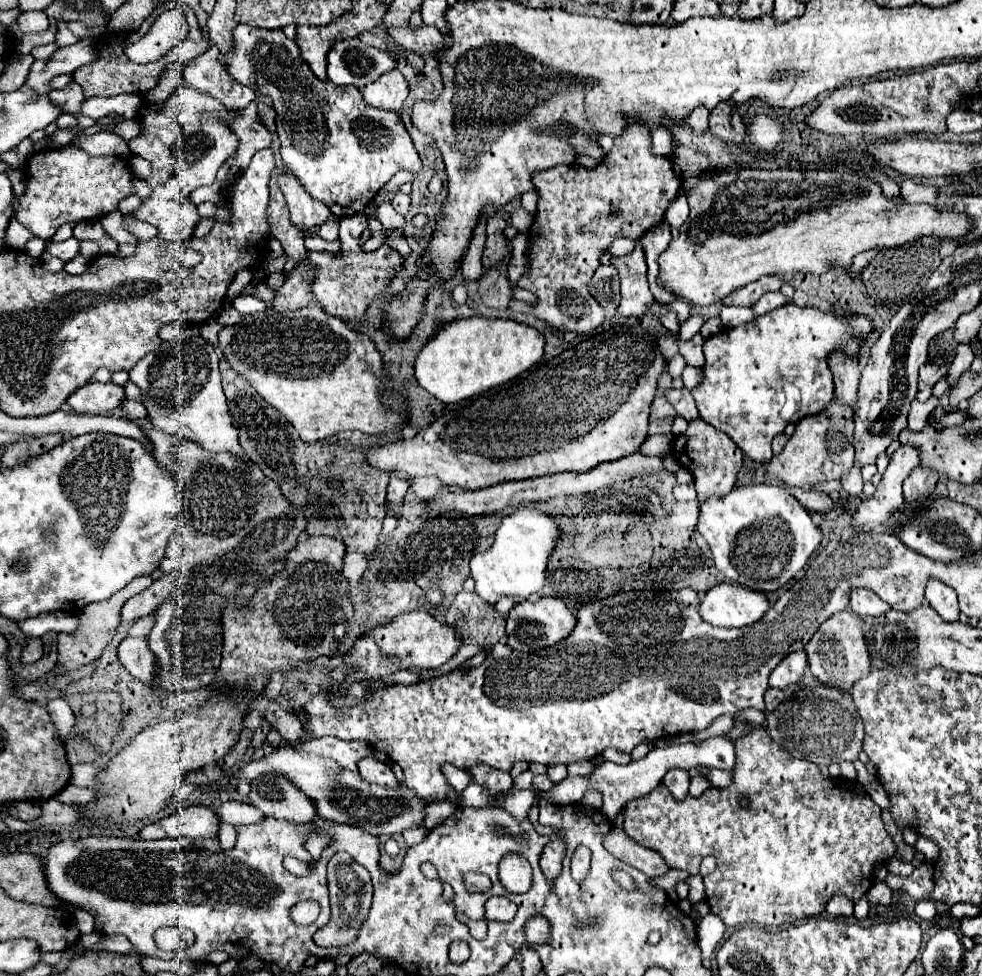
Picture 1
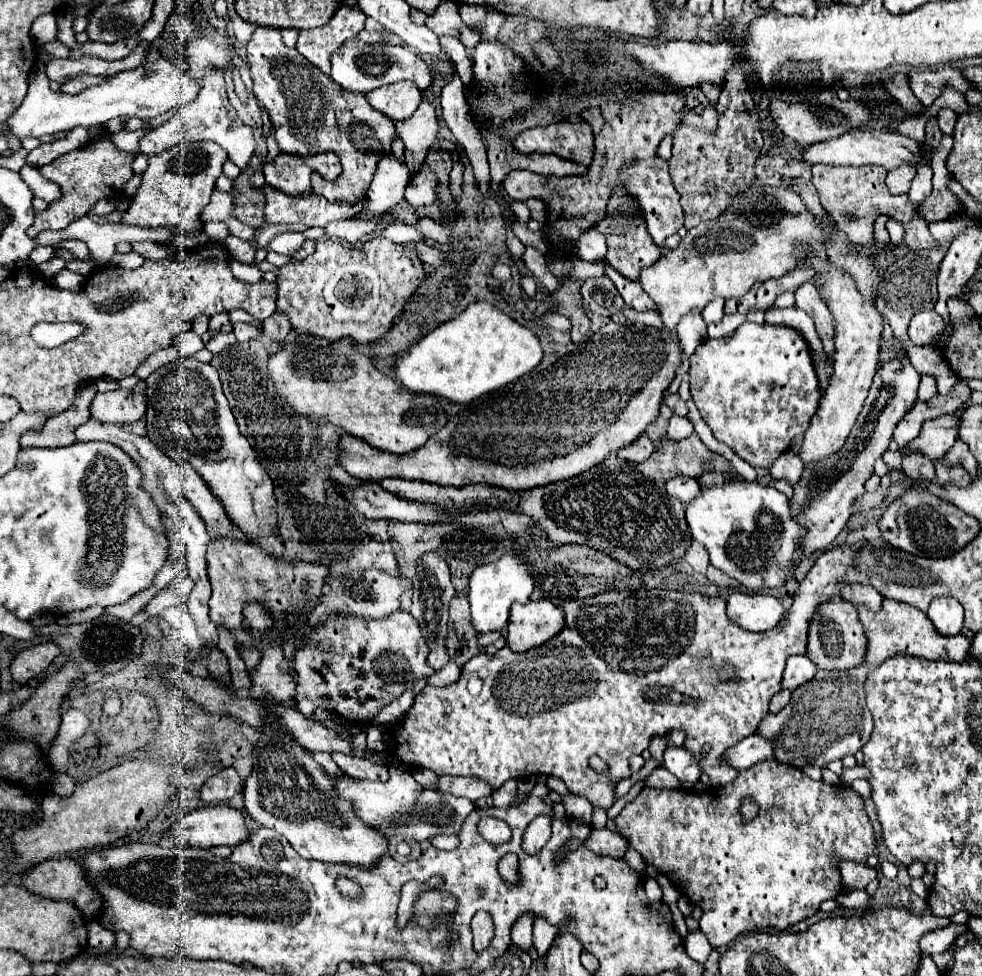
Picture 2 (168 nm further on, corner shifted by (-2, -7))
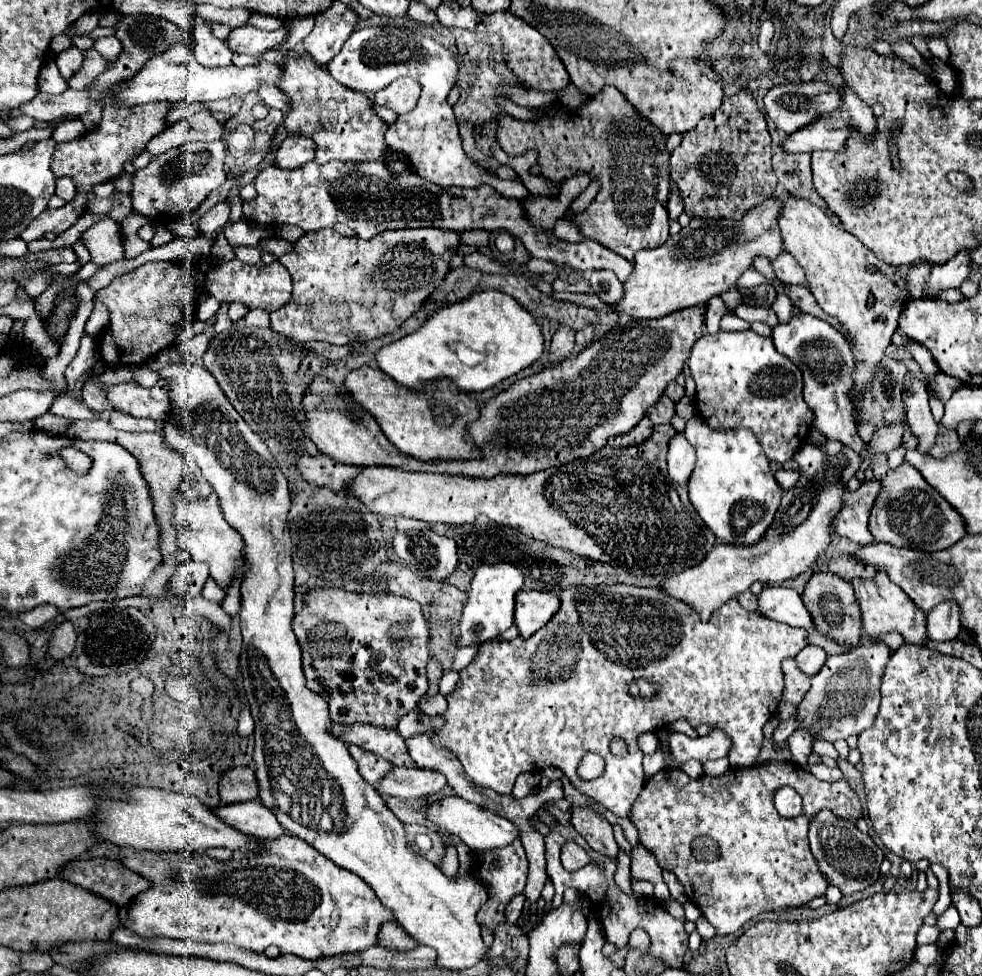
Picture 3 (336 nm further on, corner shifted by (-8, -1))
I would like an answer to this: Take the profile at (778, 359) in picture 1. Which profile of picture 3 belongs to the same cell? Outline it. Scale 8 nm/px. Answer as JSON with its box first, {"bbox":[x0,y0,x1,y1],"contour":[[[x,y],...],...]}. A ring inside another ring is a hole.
{"bbox":[689,329,813,463],"contour":[[[751,329],[743,333],[719,331],[715,335],[703,335],[691,349],[689,367],[697,383],[695,407],[711,427],[751,429],[761,441],[767,459],[775,463],[789,461],[805,443],[805,435],[811,431],[813,411],[809,411],[801,395],[801,371],[777,353],[771,339]]]}

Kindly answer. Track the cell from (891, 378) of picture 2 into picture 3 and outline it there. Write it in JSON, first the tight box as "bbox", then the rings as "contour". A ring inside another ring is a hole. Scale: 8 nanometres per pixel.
{"bbox":[659,443,843,621],"contour":[[[805,443],[801,449],[797,449],[793,459],[799,463],[803,475],[799,483],[783,495],[779,511],[775,513],[775,519],[765,535],[753,545],[719,543],[703,563],[691,567],[689,571],[675,573],[659,585],[669,597],[693,607],[705,621],[729,599],[747,591],[755,581],[781,583],[797,577],[813,565],[815,557],[831,543],[829,521],[833,515],[837,515],[837,507],[841,507],[843,487],[833,479],[833,475],[829,475],[829,471],[825,471],[827,453],[823,453],[819,447]]]}

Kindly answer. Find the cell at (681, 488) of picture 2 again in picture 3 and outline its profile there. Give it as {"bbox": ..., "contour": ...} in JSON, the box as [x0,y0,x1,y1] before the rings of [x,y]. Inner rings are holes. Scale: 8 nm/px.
{"bbox":[667,433,695,485],"contour":[[[677,433],[669,439],[669,453],[667,453],[667,465],[669,465],[669,475],[685,485],[689,481],[689,475],[693,473],[695,467],[695,455],[693,447],[689,447],[689,441],[685,439],[683,433]]]}

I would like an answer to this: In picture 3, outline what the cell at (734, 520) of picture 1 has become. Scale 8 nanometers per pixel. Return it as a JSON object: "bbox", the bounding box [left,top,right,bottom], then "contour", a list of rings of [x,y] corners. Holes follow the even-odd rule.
{"bbox":[685,419,783,543],"contour":[[[689,419],[685,437],[697,453],[693,475],[687,481],[689,501],[721,543],[755,543],[773,521],[783,489],[777,485],[761,443],[749,429],[719,431],[703,419]]]}

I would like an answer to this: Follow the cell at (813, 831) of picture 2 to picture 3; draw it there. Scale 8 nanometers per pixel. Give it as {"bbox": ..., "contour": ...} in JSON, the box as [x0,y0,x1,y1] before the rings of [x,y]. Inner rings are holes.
{"bbox":[629,763,863,935],"contour":[[[771,763],[737,769],[733,767],[719,777],[701,775],[697,779],[689,777],[681,769],[661,771],[645,783],[629,819],[639,831],[641,845],[655,855],[657,863],[663,869],[675,873],[681,883],[691,885],[689,899],[693,899],[695,905],[703,911],[707,921],[717,929],[717,935],[729,935],[741,929],[761,911],[801,907],[807,901],[825,895],[827,883],[819,873],[807,839],[809,815],[815,815],[825,807],[849,821],[855,821],[863,815],[859,797],[845,779],[833,783],[819,781],[815,775],[795,763]],[[783,785],[793,787],[801,795],[803,815],[787,819],[775,811],[773,795]]]}

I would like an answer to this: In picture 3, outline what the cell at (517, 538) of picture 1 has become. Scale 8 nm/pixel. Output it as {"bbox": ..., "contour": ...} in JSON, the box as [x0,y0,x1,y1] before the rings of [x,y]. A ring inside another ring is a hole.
{"bbox":[455,563,523,647],"contour":[[[497,563],[497,565],[481,565],[475,571],[475,577],[471,581],[471,591],[467,605],[461,615],[459,623],[459,637],[455,639],[455,647],[467,647],[467,645],[481,645],[477,641],[493,641],[503,631],[507,631],[513,625],[513,603],[517,591],[523,587],[523,575],[521,571],[511,563]]]}

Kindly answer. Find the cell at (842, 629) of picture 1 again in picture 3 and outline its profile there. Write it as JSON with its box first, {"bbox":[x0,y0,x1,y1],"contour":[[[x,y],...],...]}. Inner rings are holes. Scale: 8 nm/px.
{"bbox":[803,571,861,645],"contour":[[[829,571],[813,573],[805,585],[803,603],[809,609],[809,613],[813,615],[815,629],[819,633],[831,637],[837,643],[857,645],[857,641],[861,639],[861,611],[859,611],[859,603],[853,595],[853,587],[849,581],[841,579],[839,575],[829,573]]]}

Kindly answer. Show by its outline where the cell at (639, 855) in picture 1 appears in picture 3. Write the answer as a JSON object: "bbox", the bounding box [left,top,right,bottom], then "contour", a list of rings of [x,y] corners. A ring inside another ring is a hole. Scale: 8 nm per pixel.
{"bbox":[571,807,617,859],"contour":[[[573,807],[571,809],[571,823],[585,837],[589,847],[601,855],[611,859],[617,857],[617,843],[613,837],[613,827],[605,817],[599,817],[589,807]]]}

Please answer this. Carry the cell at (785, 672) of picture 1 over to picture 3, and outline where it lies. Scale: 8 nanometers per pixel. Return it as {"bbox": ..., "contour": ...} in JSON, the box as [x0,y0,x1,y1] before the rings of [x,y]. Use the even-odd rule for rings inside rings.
{"bbox":[795,645,827,675],"contour":[[[807,645],[801,653],[797,653],[795,661],[799,665],[799,669],[807,675],[815,675],[823,665],[825,665],[825,659],[827,659],[827,653],[821,649],[821,647],[815,647],[815,645]]]}

